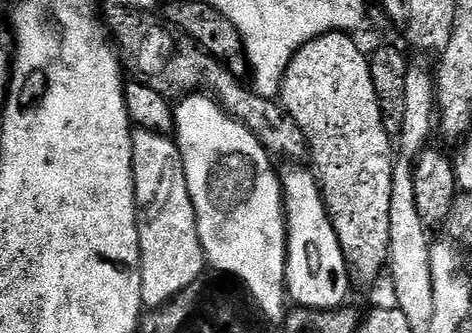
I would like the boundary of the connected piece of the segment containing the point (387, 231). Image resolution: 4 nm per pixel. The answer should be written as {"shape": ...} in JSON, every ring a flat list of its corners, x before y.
{"shape":[[345,32,324,34,299,48,283,76,279,101,285,111,299,124,309,141,312,169,329,209,329,219,339,236,343,256,349,265,349,276,354,283,369,286,377,270,384,271,389,261,391,244,391,180,395,161,395,142,389,139,385,118,381,115,383,103,375,96,371,84,371,68,366,51,361,51]]}

